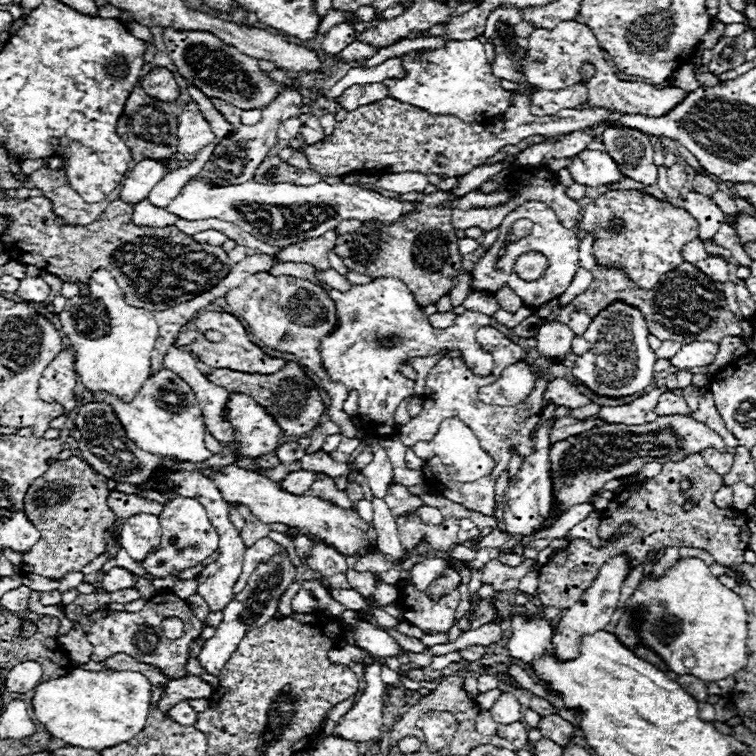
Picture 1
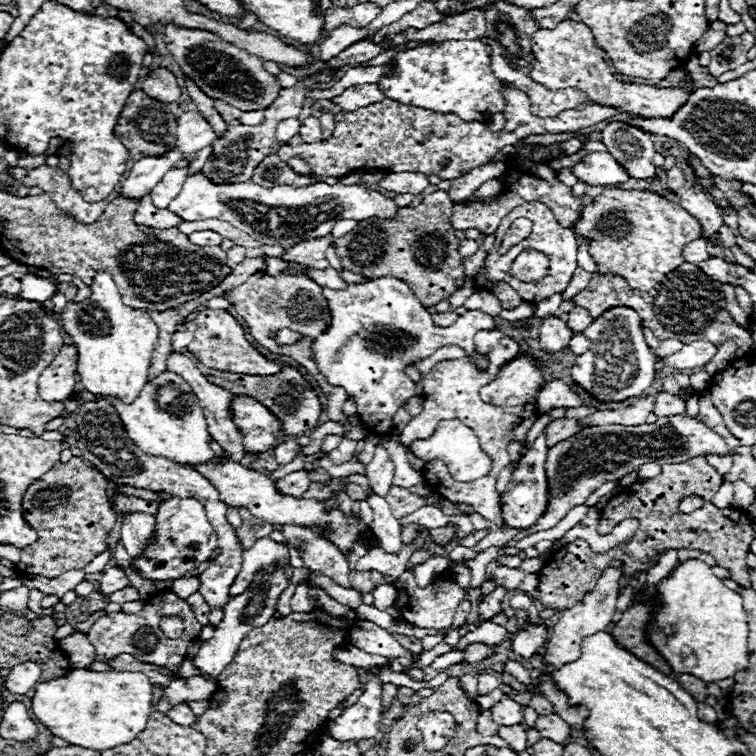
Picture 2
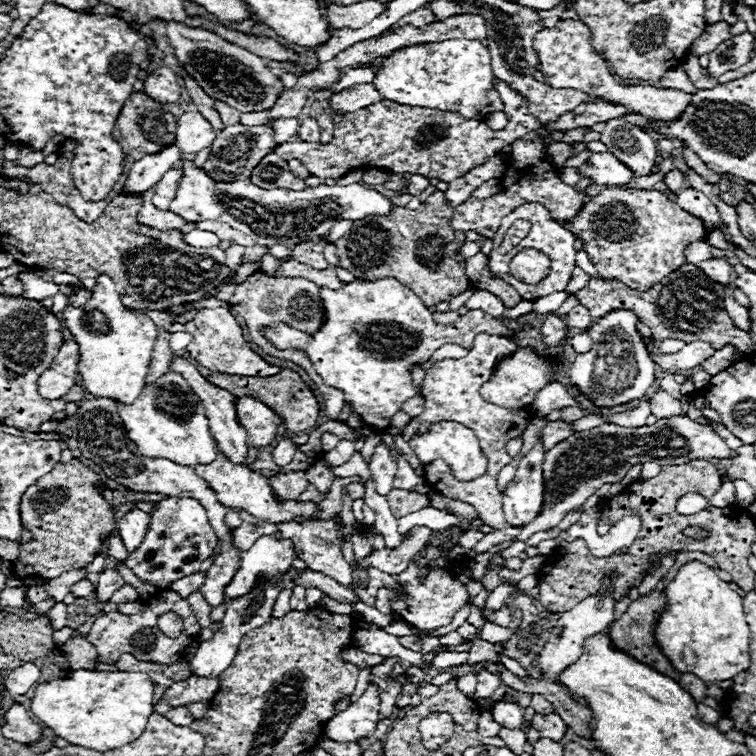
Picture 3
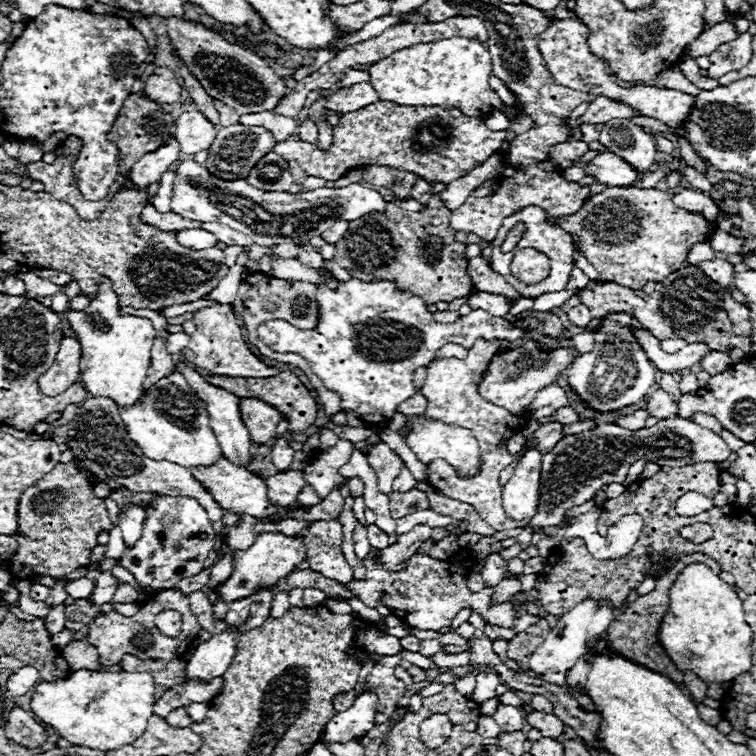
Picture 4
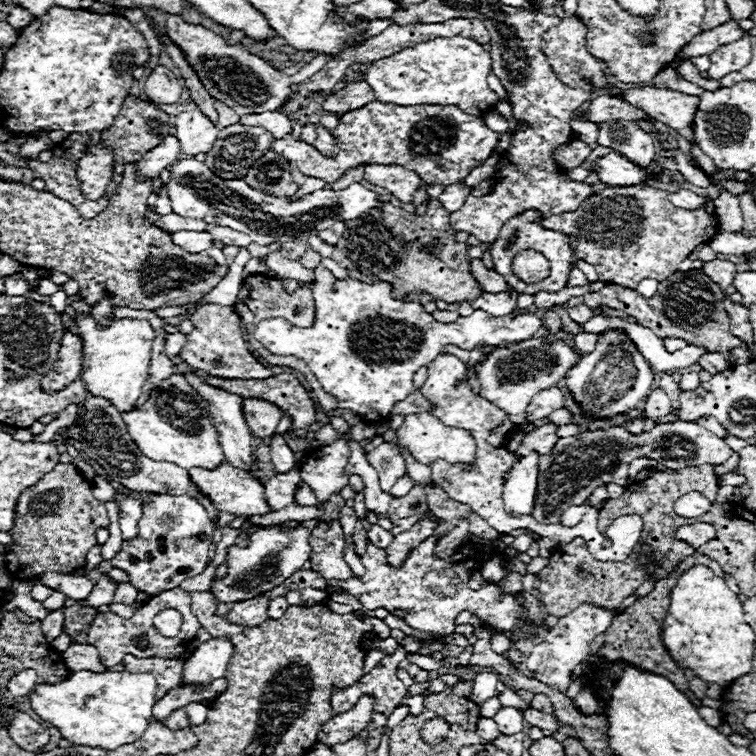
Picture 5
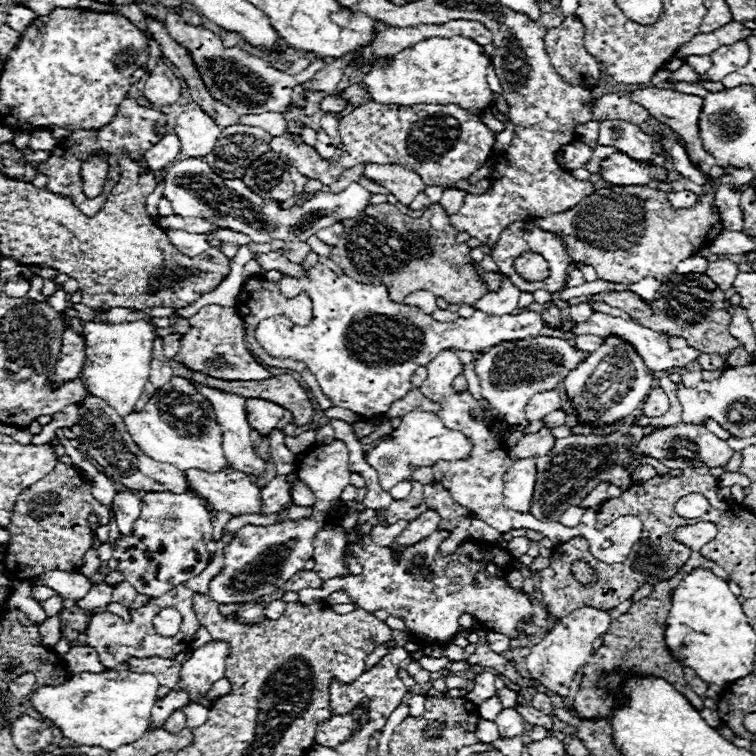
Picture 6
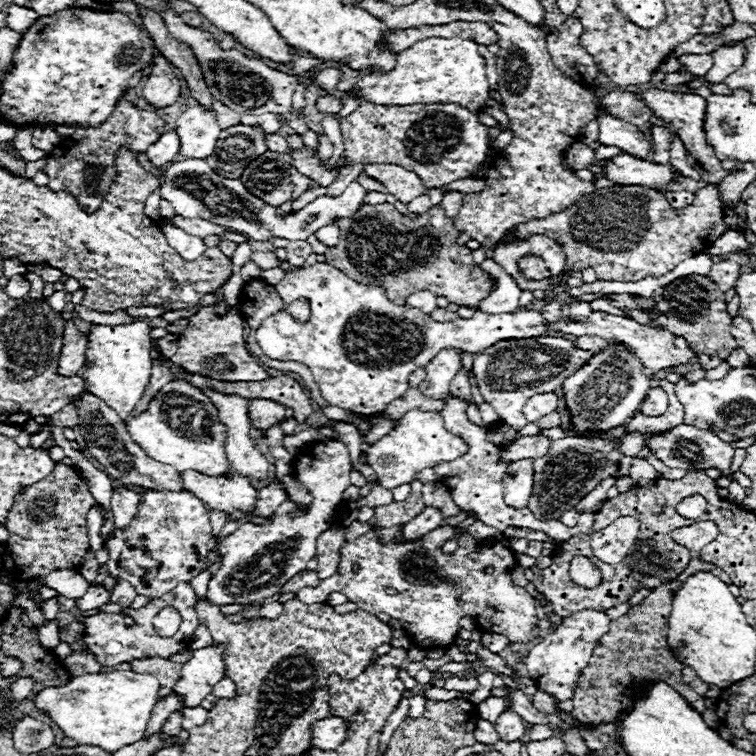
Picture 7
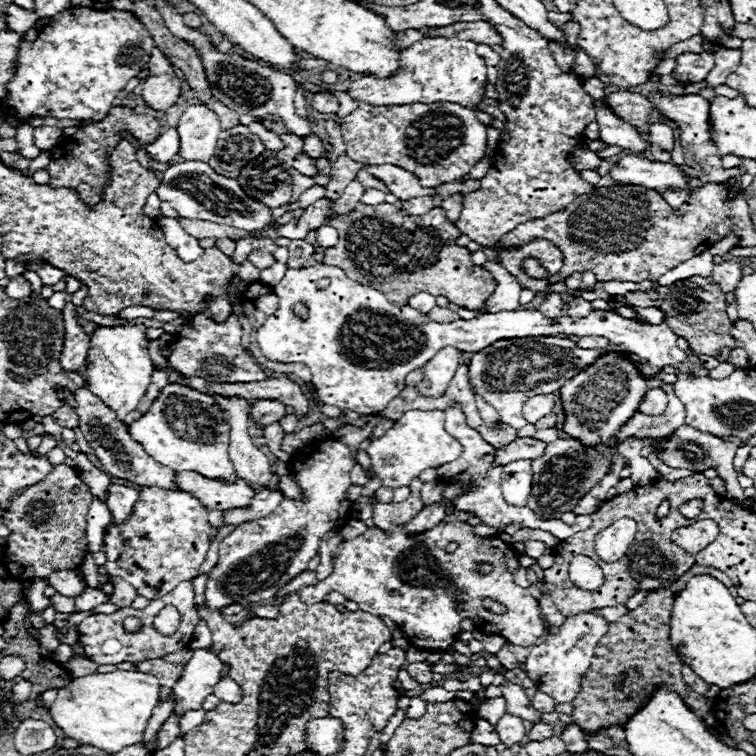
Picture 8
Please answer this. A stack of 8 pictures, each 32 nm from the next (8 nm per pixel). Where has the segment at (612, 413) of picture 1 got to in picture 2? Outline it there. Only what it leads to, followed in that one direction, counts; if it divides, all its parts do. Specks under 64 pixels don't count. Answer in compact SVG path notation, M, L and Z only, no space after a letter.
M648 394L644 398L640 398L634 406L624 408L624 410L603 410L597 411L582 420L579 424L583 428L592 426L600 426L604 424L622 424L622 426L642 426L646 424L646 416L652 412L654 406L654 396L656 394Z

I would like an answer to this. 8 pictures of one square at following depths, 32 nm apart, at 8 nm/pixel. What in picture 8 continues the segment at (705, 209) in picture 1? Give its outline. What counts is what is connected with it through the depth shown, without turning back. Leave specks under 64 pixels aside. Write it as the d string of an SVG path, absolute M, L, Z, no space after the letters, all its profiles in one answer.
M666 190L664 194L662 194L662 198L670 204L670 206L680 206L680 204L684 204L686 202L686 198L688 198L688 192L678 192L678 190Z

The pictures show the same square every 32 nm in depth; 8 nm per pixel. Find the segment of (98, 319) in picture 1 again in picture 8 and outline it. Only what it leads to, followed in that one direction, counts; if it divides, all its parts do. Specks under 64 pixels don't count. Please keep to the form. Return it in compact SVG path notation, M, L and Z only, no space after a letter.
M116 326L98 328L92 334L88 360L86 360L86 386L94 392L110 410L116 412L118 420L124 420L132 410L138 408L140 398L146 394L152 378L152 360L148 356L146 326Z

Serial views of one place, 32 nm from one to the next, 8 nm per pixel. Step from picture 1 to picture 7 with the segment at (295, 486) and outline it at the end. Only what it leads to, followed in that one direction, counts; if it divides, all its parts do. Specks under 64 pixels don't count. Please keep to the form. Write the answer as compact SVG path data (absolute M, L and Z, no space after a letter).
M276 480L276 482L272 482L270 486L266 486L266 488L262 488L262 490L258 492L256 510L250 512L250 514L252 514L252 516L266 518L266 516L270 516L284 500L288 500L288 496L286 496L286 492L284 492L284 488L282 488L282 482Z

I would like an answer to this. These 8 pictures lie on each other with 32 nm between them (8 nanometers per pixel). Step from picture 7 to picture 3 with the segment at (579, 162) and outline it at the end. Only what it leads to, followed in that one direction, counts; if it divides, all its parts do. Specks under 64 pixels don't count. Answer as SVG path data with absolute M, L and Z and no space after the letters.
M558 142L558 144L552 144L548 148L548 156L554 164L558 164L560 168L564 168L564 162L580 152L586 150L586 144L584 142L578 142L578 144L566 144L566 142Z

